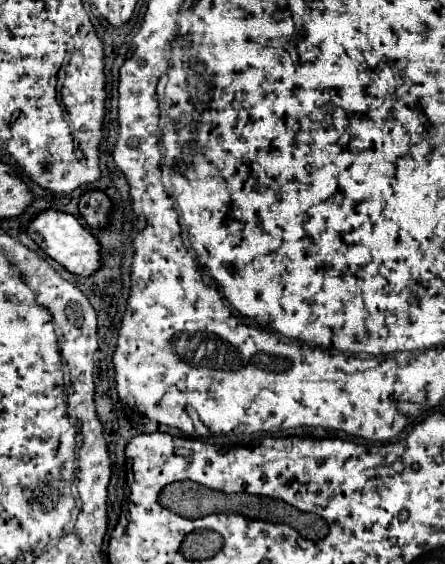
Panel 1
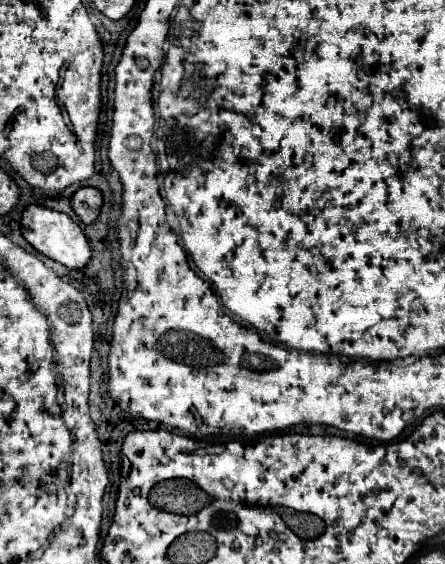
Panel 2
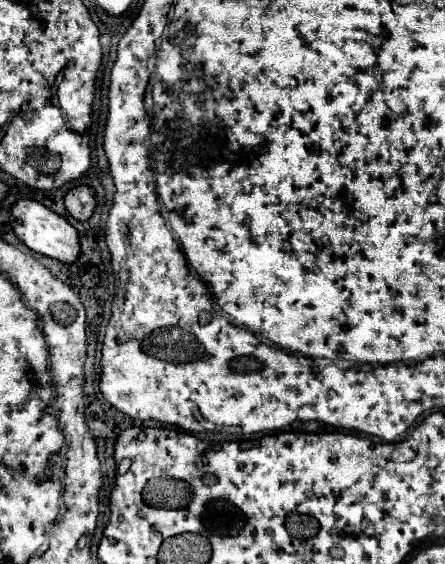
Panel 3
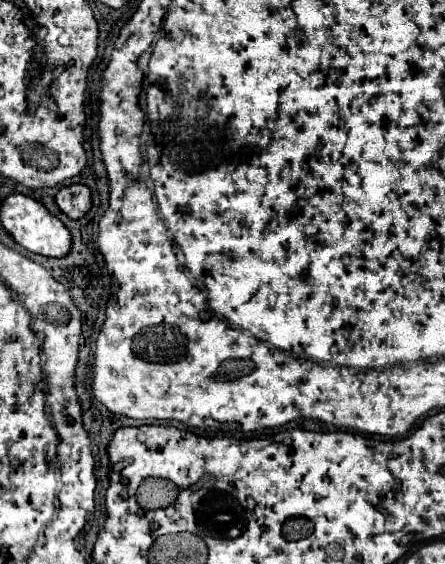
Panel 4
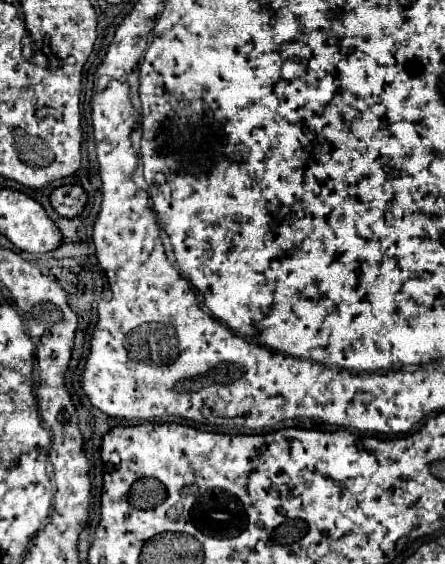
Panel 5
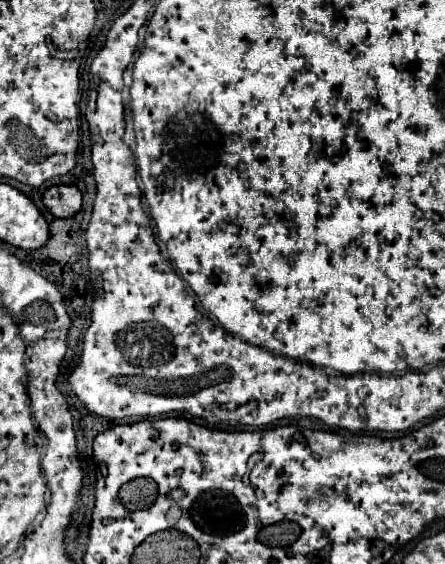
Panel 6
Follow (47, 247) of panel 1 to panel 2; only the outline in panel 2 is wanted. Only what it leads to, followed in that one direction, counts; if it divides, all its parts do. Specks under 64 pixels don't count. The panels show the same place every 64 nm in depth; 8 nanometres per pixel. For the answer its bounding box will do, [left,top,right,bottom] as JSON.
[22,206,92,270]

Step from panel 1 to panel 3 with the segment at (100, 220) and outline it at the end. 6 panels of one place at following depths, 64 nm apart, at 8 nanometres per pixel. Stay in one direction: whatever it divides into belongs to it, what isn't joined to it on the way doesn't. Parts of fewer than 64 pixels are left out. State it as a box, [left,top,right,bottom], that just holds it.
[64,186,96,222]

